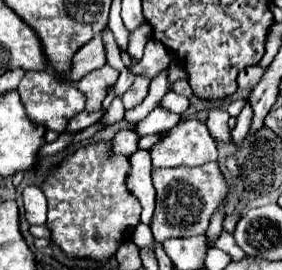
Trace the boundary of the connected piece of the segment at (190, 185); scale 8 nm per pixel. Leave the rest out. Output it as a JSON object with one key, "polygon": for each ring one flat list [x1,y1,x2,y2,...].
{"polygon":[[219,163,153,171,153,185,157,189,157,207,151,219,151,233,161,243,171,237,205,235,213,213,229,199,231,193,231,185,221,173]]}

